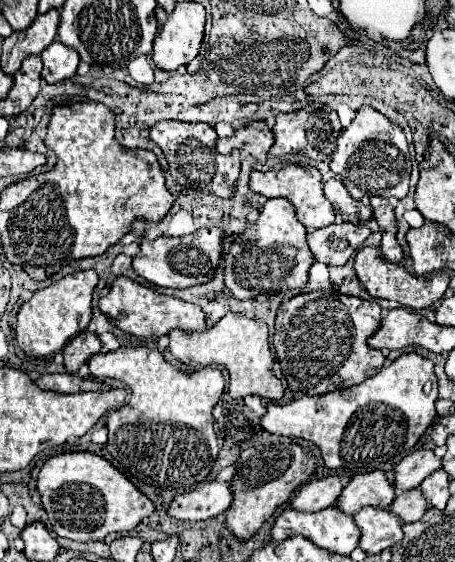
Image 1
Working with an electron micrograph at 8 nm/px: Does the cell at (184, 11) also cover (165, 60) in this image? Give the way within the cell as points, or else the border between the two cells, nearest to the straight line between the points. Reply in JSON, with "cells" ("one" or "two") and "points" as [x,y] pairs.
{"cells":"one","points":[[170,59]]}

